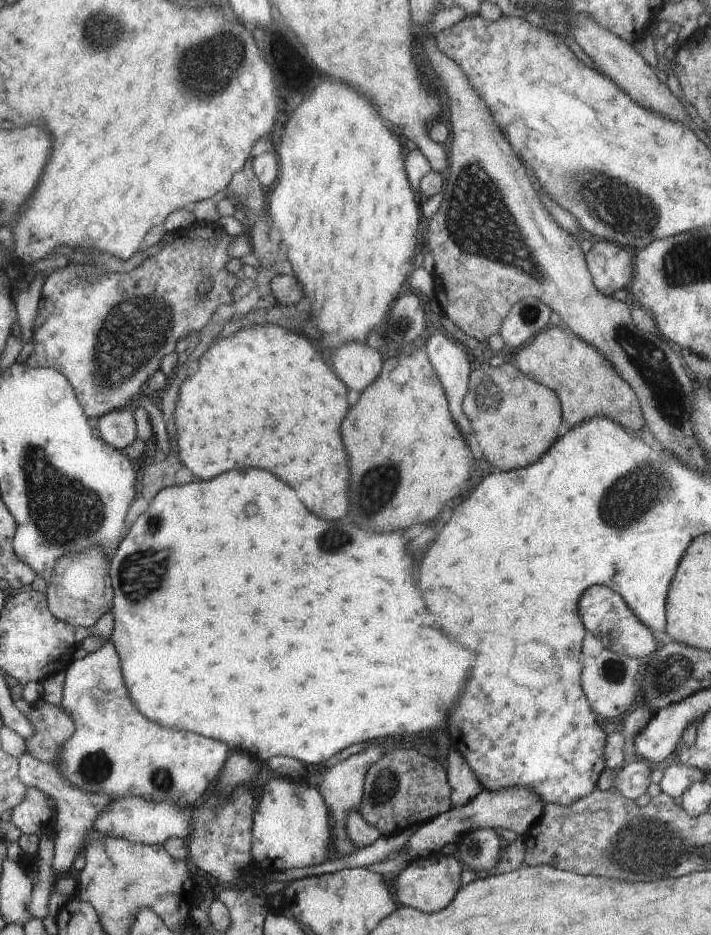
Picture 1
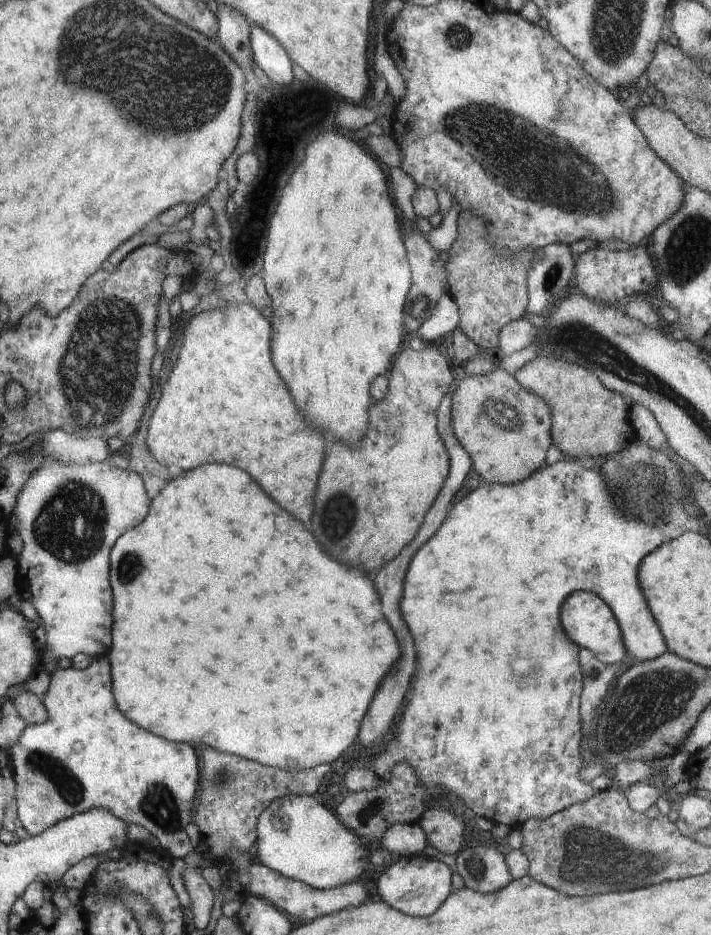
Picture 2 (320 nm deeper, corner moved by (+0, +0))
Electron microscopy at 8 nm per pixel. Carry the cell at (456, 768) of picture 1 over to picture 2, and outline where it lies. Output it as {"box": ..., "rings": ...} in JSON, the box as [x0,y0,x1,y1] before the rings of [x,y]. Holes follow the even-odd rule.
{"box":[416,808,465,854],"rings":[[[428,808],[416,823],[425,832],[428,844],[442,854],[457,854],[462,850],[465,831],[462,818],[449,811]]]}

